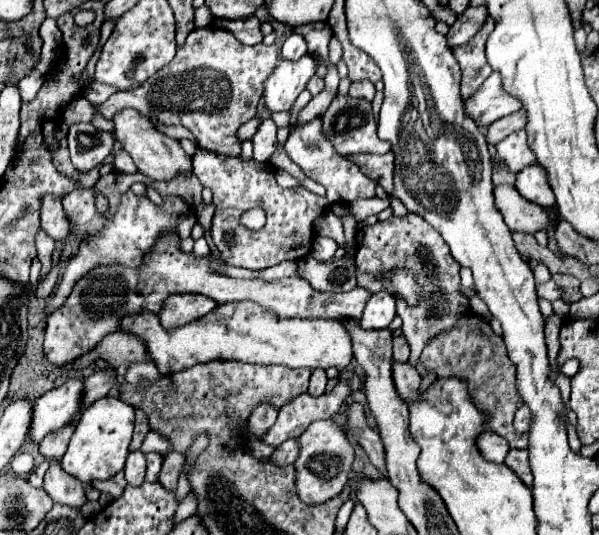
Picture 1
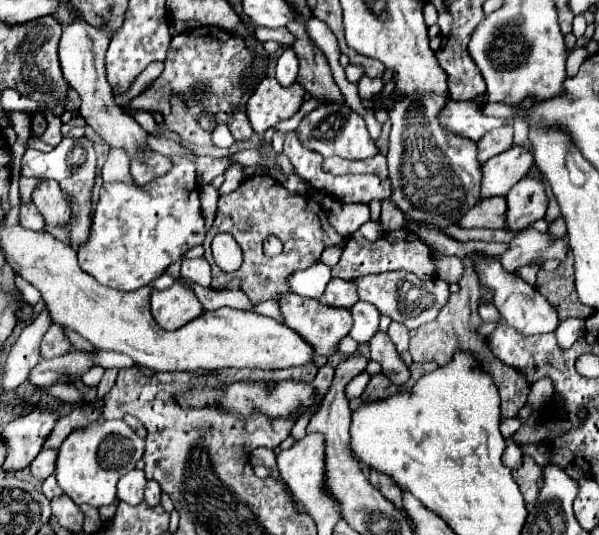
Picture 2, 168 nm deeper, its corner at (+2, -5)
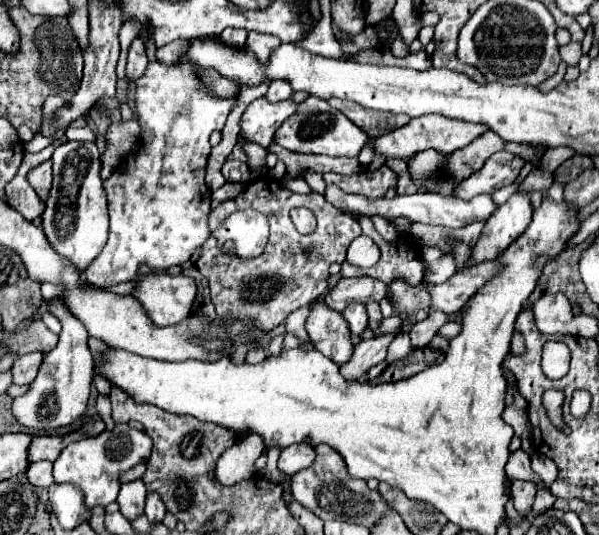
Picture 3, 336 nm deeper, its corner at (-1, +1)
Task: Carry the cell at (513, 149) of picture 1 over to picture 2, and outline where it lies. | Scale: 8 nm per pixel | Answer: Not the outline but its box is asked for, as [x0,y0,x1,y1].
[480,147,534,197]

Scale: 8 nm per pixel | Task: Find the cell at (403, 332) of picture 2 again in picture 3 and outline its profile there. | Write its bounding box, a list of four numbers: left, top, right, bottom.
[377,315,401,335]

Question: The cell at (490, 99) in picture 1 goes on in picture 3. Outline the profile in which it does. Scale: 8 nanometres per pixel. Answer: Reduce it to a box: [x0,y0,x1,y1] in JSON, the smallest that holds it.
[373,115,489,159]

